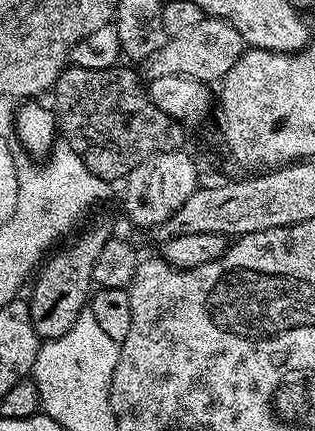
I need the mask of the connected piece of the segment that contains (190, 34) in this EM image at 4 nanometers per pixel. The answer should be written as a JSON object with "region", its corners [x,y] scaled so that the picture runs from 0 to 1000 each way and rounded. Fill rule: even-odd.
{"region":[[[657,39],[565,81],[540,81],[537,93],[479,135],[457,139],[457,172],[473,183],[492,179],[606,179],[654,197],[698,195],[702,181],[759,142],[778,116],[768,81],[717,44]]]}

